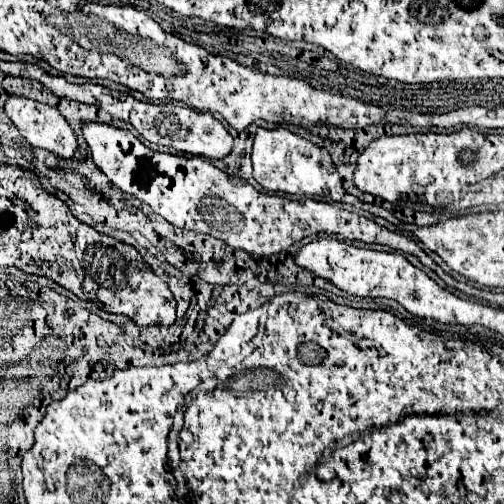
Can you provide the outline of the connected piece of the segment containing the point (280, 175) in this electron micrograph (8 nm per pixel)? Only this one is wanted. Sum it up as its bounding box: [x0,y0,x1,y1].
[253,127,361,206]

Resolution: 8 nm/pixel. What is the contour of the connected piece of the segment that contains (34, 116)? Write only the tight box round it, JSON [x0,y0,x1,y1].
[5,96,77,158]

